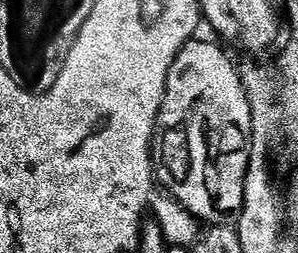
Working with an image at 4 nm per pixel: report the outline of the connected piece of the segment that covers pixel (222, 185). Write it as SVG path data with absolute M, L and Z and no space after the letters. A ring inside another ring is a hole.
M187 42L168 73L164 103L152 135L152 169L160 182L201 223L232 226L239 223L244 203L248 161L252 158L252 109L240 80L240 71L212 42Z

